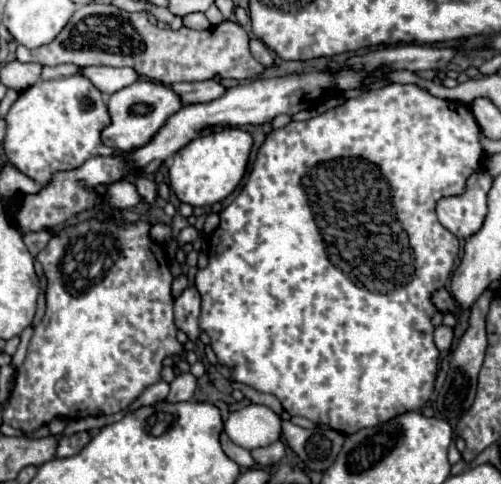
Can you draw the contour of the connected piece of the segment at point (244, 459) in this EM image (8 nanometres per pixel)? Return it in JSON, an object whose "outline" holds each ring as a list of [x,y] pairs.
{"outline":[[[226,432],[220,434],[220,444],[222,444],[222,450],[226,452],[226,456],[232,458],[238,466],[242,466],[242,468],[252,468],[252,466],[254,466],[254,460],[252,460],[250,452],[248,452],[246,448],[242,448],[242,446],[236,446],[236,444],[226,436]]]}

